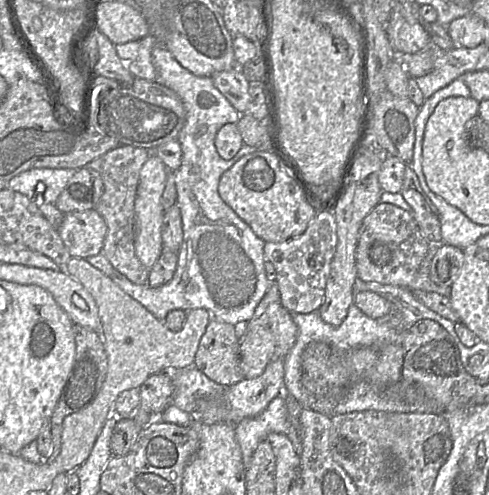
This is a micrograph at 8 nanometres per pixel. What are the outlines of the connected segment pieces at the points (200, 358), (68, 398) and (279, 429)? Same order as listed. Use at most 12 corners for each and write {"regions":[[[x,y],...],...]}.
{"regions":[[[212,319],[193,365],[227,388],[246,379],[234,326]],[[78,324],[75,359],[50,417],[59,455],[65,417],[87,408],[107,373],[99,331]],[[283,396],[235,425],[245,468],[270,433],[288,436]]]}

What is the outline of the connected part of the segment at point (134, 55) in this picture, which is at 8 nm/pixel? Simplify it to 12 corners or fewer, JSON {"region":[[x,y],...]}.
{"region":[[155,37],[115,45],[135,78],[156,81]]}

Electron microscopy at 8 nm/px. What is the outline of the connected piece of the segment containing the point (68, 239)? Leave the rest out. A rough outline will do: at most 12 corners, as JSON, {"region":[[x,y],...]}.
{"region":[[92,208],[64,214],[71,257],[102,252],[107,225]]}

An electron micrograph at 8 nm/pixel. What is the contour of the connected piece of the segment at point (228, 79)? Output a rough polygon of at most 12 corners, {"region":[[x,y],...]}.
{"region":[[237,65],[211,76],[215,87],[246,113],[250,82]]}

